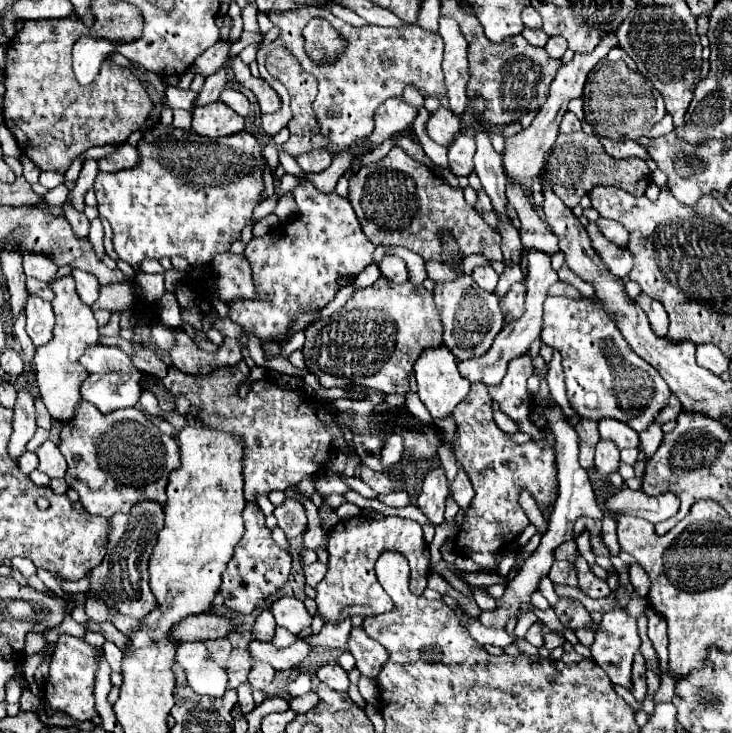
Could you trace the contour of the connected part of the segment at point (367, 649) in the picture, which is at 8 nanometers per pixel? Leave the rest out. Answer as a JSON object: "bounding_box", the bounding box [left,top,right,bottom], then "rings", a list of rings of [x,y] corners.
{"bounding_box":[348,627,388,681],"rings":[[[362,627],[352,629],[348,651],[354,655],[356,669],[360,671],[360,675],[368,677],[370,681],[376,681],[382,665],[388,659],[388,651],[374,639],[370,639]]]}

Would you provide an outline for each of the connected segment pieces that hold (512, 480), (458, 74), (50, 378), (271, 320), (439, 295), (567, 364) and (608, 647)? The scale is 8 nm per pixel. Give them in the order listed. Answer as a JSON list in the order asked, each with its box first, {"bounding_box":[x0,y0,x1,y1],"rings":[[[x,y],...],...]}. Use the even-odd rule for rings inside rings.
[{"bounding_box":[454,383,556,569],"rings":[[[472,383],[470,393],[456,407],[454,417],[458,425],[456,459],[466,469],[476,491],[460,525],[456,547],[482,569],[496,569],[494,553],[514,543],[528,525],[528,517],[518,505],[518,491],[530,491],[541,511],[548,503],[556,501],[556,457],[546,441],[514,443],[496,427],[492,419],[492,399],[484,383]]]},{"bounding_box":[438,17,470,115],"rings":[[[440,17],[440,27],[438,27],[440,37],[444,39],[444,77],[446,77],[446,87],[448,87],[448,99],[450,99],[450,111],[456,115],[462,115],[466,105],[468,105],[468,95],[466,87],[470,81],[468,73],[468,41],[464,39],[460,25],[452,17]]]},{"bounding_box":[34,275,100,419],"rings":[[[70,275],[52,281],[50,289],[56,295],[52,301],[54,315],[56,315],[56,325],[54,325],[56,329],[54,329],[54,339],[36,349],[36,355],[34,355],[36,385],[50,415],[56,419],[70,419],[70,415],[74,415],[74,407],[82,399],[80,387],[86,379],[86,369],[78,363],[78,359],[86,347],[98,343],[100,333],[98,333],[98,323],[92,315],[92,309],[80,301],[74,287],[74,279],[70,279]]]},{"bounding_box":[230,181,376,341],"rings":[[[302,181],[292,195],[298,205],[298,217],[264,237],[254,237],[244,251],[250,259],[260,299],[238,299],[230,305],[230,319],[262,341],[282,339],[298,315],[318,311],[336,297],[340,279],[354,277],[374,263],[372,253],[376,247],[364,237],[348,199],[336,193],[322,193],[310,181]]]},{"bounding_box":[434,277,504,361],"rings":[[[472,277],[458,279],[456,283],[438,283],[434,301],[444,325],[444,343],[460,361],[484,355],[504,325],[504,317],[498,311],[498,297],[480,289]]]},{"bounding_box":[542,297,670,433],"rings":[[[548,297],[544,301],[542,341],[560,349],[568,399],[580,417],[592,421],[606,417],[618,419],[640,433],[648,429],[656,415],[666,407],[670,389],[660,373],[630,349],[602,303],[598,299],[590,301]]]},{"bounding_box":[590,607,640,689],"rings":[[[616,607],[604,613],[590,651],[594,661],[608,673],[612,683],[630,689],[630,667],[638,649],[640,637],[636,619],[630,617],[626,607]]]}]

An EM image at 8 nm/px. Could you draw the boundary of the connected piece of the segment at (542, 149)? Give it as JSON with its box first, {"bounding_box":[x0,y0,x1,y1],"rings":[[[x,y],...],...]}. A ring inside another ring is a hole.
{"bounding_box":[502,31,618,183],"rings":[[[608,31],[606,35],[602,35],[602,41],[590,51],[590,53],[576,53],[574,59],[570,63],[566,63],[558,75],[554,77],[552,85],[550,85],[550,95],[546,99],[546,103],[540,107],[536,119],[532,121],[530,127],[522,129],[518,135],[506,139],[506,149],[502,153],[502,159],[504,159],[504,167],[506,167],[506,173],[518,181],[518,183],[528,183],[544,165],[544,157],[546,153],[550,151],[550,147],[554,145],[554,139],[558,135],[558,125],[566,113],[566,105],[570,99],[574,97],[582,97],[582,89],[584,89],[584,81],[586,81],[586,75],[592,71],[592,67],[608,55],[608,51],[612,47],[618,47],[618,37],[614,31]]]}

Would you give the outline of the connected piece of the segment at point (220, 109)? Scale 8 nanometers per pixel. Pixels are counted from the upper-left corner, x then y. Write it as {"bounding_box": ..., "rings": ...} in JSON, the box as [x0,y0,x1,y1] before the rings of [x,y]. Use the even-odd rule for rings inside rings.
{"bounding_box":[192,101,244,137],"rings":[[[214,101],[192,111],[192,131],[204,137],[232,135],[244,129],[244,119],[230,111],[226,103]]]}

